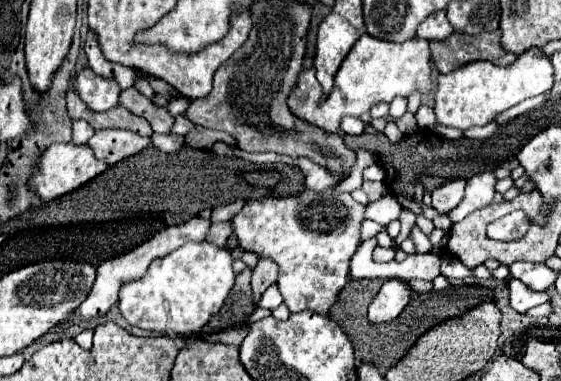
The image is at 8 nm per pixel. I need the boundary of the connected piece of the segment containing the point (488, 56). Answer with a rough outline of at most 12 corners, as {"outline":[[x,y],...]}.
{"outline":[[453,32],[431,42],[433,64],[447,74],[473,60],[509,66],[501,32]]}

